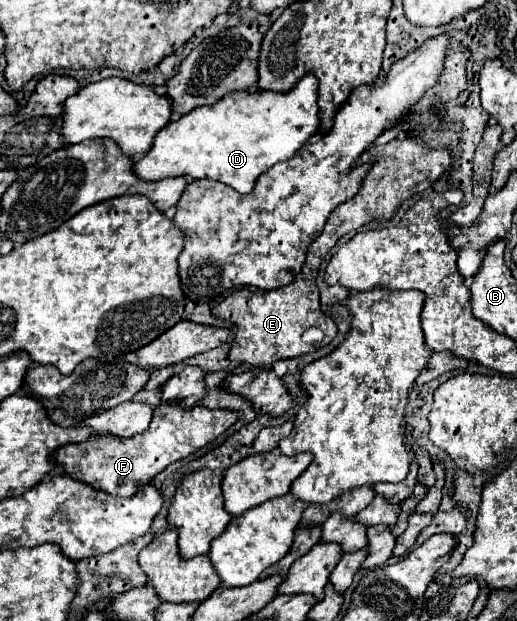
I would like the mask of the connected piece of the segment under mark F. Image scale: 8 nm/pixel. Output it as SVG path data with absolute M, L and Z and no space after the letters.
M163 403L155 409L149 429L141 435L129 439L113 435L93 435L83 443L63 445L53 453L53 459L63 467L65 475L81 483L87 483L109 495L133 497L139 485L151 483L151 479L161 473L169 463L179 461L217 439L233 425L235 419L237 413L227 413L227 409L183 409L181 405Z

